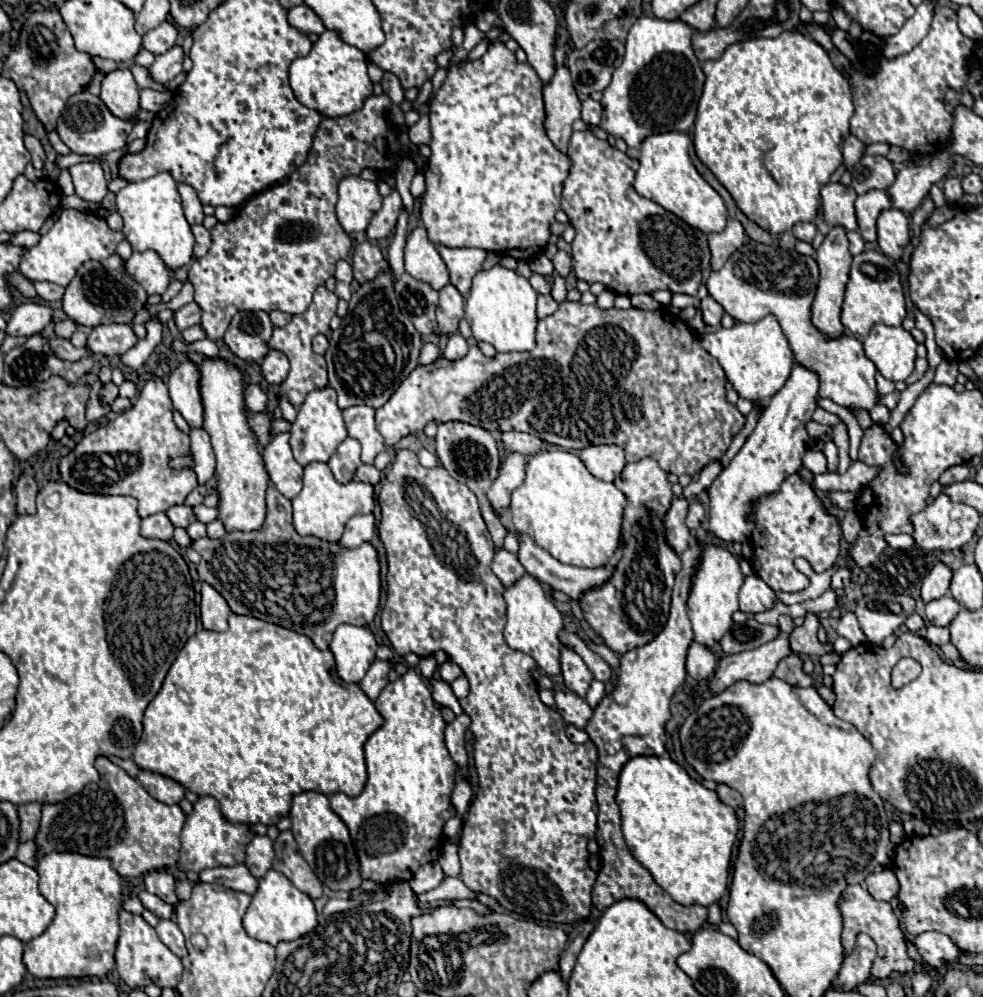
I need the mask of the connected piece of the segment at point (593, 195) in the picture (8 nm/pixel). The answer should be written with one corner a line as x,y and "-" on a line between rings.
589,130
573,132
567,156
571,160
571,168
567,180
563,182
561,210
569,216
569,222
575,228
571,252
575,278
585,280
589,284
601,282
607,290
615,292
617,296
653,294
655,290
697,296
697,288
703,280
703,274
705,270
709,270
711,254
707,246
707,236
687,226
683,220
679,220
675,214
667,212
653,200
647,200
635,192
633,180
639,162
609,146
607,140
595,138

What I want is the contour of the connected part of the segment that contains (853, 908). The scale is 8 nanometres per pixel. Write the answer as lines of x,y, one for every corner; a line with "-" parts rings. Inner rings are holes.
849,884
841,898
839,898
839,912
843,916
843,948
845,954
849,954
849,944
855,942
857,934
865,932
873,938
873,942
877,942
877,958
873,962
873,976
879,980
889,978
893,972
901,972
901,974
909,974
913,972
915,964
913,960
907,956
907,946
903,940
903,932
899,928
899,920
893,912
893,906
889,902
879,902
873,900
873,896
861,886
861,884

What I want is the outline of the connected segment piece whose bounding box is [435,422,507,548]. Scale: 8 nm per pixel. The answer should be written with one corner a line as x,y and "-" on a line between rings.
447,422
447,424
439,424
437,436
435,436
435,452
443,464
443,468
461,484
467,484
467,488
477,496
479,500
479,508
483,514
483,520
491,532
493,544
495,548
503,548
503,540
507,530
503,528
499,516
495,516
495,512
491,510
491,504
487,500
487,490
493,484
493,480
497,478
497,470
499,470
499,452
497,452
497,444
491,438
491,434
479,426
473,424
463,424
463,422

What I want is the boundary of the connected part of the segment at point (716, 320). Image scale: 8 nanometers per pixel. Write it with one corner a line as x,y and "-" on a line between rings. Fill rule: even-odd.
707,296
707,298
701,300
701,312
703,312
703,322
705,324
709,324
713,328
721,328
721,318
723,318
725,310
711,296

